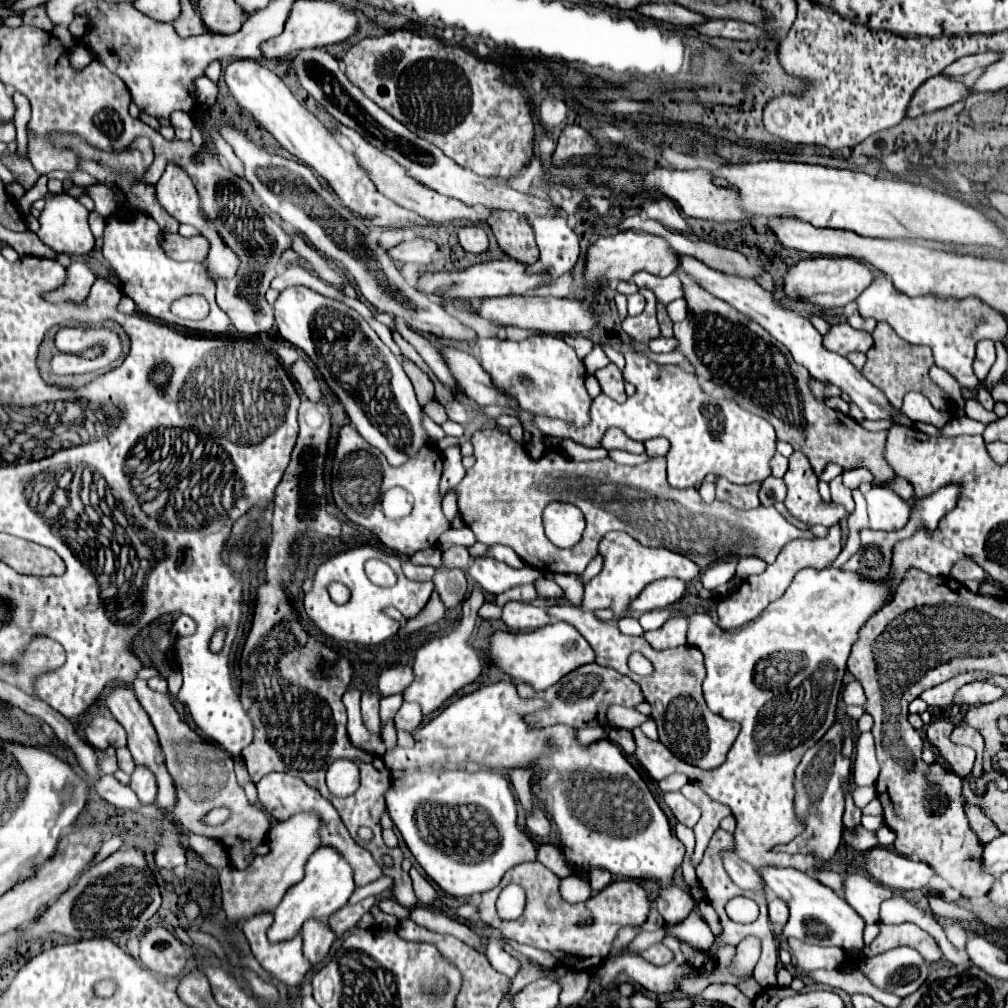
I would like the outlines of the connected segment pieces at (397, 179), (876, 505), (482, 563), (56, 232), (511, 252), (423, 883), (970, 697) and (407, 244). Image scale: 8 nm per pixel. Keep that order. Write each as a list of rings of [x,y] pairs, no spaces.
[[[339,125],[339,133],[349,137],[355,145],[355,157],[357,161],[361,163],[361,167],[365,167],[371,175],[371,181],[379,187],[379,191],[383,195],[387,195],[389,199],[393,199],[395,203],[399,203],[401,207],[405,209],[411,209],[415,211],[417,215],[429,219],[429,221],[435,221],[435,223],[445,223],[445,221],[463,221],[463,223],[469,223],[469,225],[481,225],[481,223],[487,223],[487,217],[489,217],[489,211],[475,211],[473,207],[457,201],[457,199],[451,199],[451,197],[445,197],[425,185],[421,185],[419,181],[415,181],[409,173],[405,177],[405,167],[401,167],[397,161],[393,161],[391,157],[387,157],[385,153],[381,153],[377,147],[373,147],[371,143],[367,143],[357,131],[351,131],[349,127],[343,127]]]
[[[873,487],[869,493],[865,493],[865,499],[867,499],[871,529],[895,531],[907,523],[911,507],[901,497],[897,497],[893,491]]]
[[[481,555],[481,557],[473,557],[467,573],[473,581],[477,581],[481,585],[481,589],[485,589],[491,595],[499,595],[515,585],[523,585],[523,583],[533,583],[541,577],[541,571],[535,571],[533,567],[523,567],[523,569],[511,569],[505,563]]]
[[[58,195],[46,199],[45,207],[39,215],[41,229],[37,231],[37,237],[51,247],[55,253],[65,255],[85,255],[95,246],[95,238],[89,228],[89,211],[75,198],[68,195]]]
[[[493,213],[489,217],[489,225],[493,229],[493,235],[503,249],[503,253],[523,265],[535,263],[539,257],[539,249],[535,247],[535,235],[527,219],[523,215],[515,213]]]
[[[411,869],[409,875],[411,875],[413,889],[415,889],[415,895],[417,895],[419,903],[421,903],[421,905],[433,905],[433,901],[437,899],[437,893],[435,893],[435,889],[429,885],[429,881],[427,881],[423,875],[419,875],[417,869]]]
[[[973,681],[973,683],[963,685],[953,695],[953,703],[955,705],[983,705],[983,703],[991,703],[1003,695],[1005,695],[1003,689],[999,689],[987,681]]]
[[[411,239],[389,249],[387,254],[393,261],[401,263],[419,263],[425,265],[431,255],[437,251],[437,245],[427,239]]]

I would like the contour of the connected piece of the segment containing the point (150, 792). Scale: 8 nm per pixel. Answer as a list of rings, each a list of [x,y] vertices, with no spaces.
[[[137,767],[131,775],[131,789],[137,793],[139,801],[143,805],[151,805],[155,803],[155,795],[157,795],[157,787],[155,787],[155,777],[151,775],[151,771],[147,771],[145,767]]]

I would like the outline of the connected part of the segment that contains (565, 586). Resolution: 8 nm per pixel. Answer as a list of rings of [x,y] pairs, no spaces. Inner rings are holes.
[[[555,575],[553,577],[555,583],[565,591],[565,597],[573,603],[573,605],[579,605],[581,599],[583,599],[583,585],[581,581],[577,579],[577,575]]]

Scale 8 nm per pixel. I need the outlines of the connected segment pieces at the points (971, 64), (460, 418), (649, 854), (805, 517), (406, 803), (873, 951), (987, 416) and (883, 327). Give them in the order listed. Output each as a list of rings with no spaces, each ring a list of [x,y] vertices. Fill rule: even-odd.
[[[999,53],[969,55],[969,57],[963,57],[963,59],[957,59],[955,63],[951,63],[941,75],[970,86],[979,79],[981,73],[987,68],[987,65],[993,63],[993,61],[997,61],[997,59],[1001,59]]]
[[[455,399],[455,401],[451,401],[449,405],[445,405],[445,411],[447,411],[447,415],[449,415],[449,419],[451,419],[451,421],[467,423],[467,419],[469,419],[469,415],[467,415],[467,411],[465,411],[463,403],[459,403],[457,399]]]
[[[511,681],[485,685],[453,701],[413,733],[421,747],[411,749],[411,763],[407,765],[411,765],[411,769],[431,765],[455,767],[473,761],[499,771],[531,767],[531,793],[545,803],[547,815],[551,815],[559,827],[557,845],[565,853],[571,869],[581,873],[603,867],[623,877],[655,879],[663,885],[655,905],[665,927],[681,923],[695,907],[695,899],[687,891],[671,887],[673,873],[683,863],[685,845],[671,833],[665,813],[641,775],[609,739],[581,745],[577,731],[569,725],[531,731],[523,721],[519,703],[521,699]]]
[[[799,451],[789,457],[789,469],[783,475],[783,481],[787,485],[787,497],[783,503],[795,519],[821,525],[835,525],[845,519],[845,507],[821,499],[817,491],[817,475],[813,473],[807,457]]]
[[[459,769],[435,773],[407,773],[403,779],[393,781],[385,799],[387,811],[417,863],[443,891],[453,897],[485,893],[499,885],[499,879],[513,865],[537,860],[537,848],[533,840],[517,825],[517,805],[509,781],[501,773],[487,769],[481,769],[477,773],[467,773]]]
[[[879,923],[879,935],[873,939],[871,947],[865,949],[865,955],[867,957],[879,955],[883,951],[903,947],[903,945],[919,951],[927,963],[935,963],[943,957],[935,939],[929,933],[925,933],[921,927],[917,927],[915,923],[901,923],[901,925]]]
[[[971,399],[967,401],[965,411],[967,411],[967,417],[971,417],[971,419],[975,419],[975,421],[981,421],[981,423],[993,423],[993,421],[997,421],[997,419],[999,419],[995,413],[987,411],[981,403],[971,401]]]
[[[877,323],[875,331],[873,331],[873,339],[875,339],[875,345],[873,349],[867,353],[867,363],[863,367],[863,377],[869,379],[875,387],[879,387],[889,403],[899,409],[901,407],[901,399],[907,391],[919,391],[923,393],[931,405],[939,411],[949,411],[951,409],[951,403],[949,403],[949,397],[947,393],[935,385],[929,377],[929,367],[933,365],[933,355],[931,355],[931,349],[929,347],[917,347],[917,345],[911,345],[907,341],[903,341],[891,325],[887,323]]]

